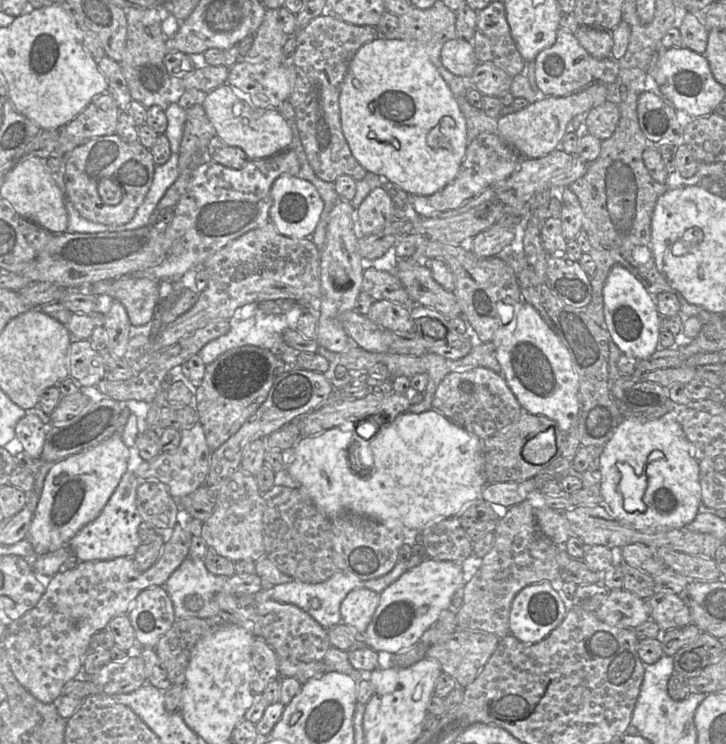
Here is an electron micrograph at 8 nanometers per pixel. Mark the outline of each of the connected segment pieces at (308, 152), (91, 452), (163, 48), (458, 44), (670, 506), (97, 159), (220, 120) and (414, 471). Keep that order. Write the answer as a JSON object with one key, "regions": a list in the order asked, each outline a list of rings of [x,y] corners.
{"regions":[[[[333,14],[320,15],[297,31],[296,50],[291,65],[286,65],[292,92],[289,101],[295,110],[295,123],[301,145],[314,173],[334,183],[341,175],[362,180],[367,170],[354,158],[340,122],[340,88],[350,61],[366,43],[379,37],[375,26],[353,25]]],[[[118,431],[85,452],[55,462],[46,477],[28,532],[28,539],[37,556],[56,551],[67,545],[84,526],[100,514],[127,472],[129,458],[130,449],[124,444],[121,431]]],[[[154,7],[147,9],[124,9],[127,19],[127,45],[124,58],[120,64],[125,77],[132,100],[135,100],[146,108],[157,105],[166,110],[170,104],[179,102],[186,91],[184,81],[171,76],[164,63],[167,51],[167,39],[162,22],[170,15],[166,7]]],[[[462,38],[448,40],[441,49],[443,65],[453,74],[469,77],[479,63],[472,41]]],[[[658,418],[649,421],[637,421],[623,419],[599,456],[599,471],[601,473],[600,491],[603,498],[603,505],[610,515],[623,524],[644,534],[681,529],[690,524],[699,513],[698,508],[701,504],[699,461],[693,456],[692,444],[686,438],[681,425],[676,420],[661,420]]],[[[116,133],[92,138],[76,147],[66,159],[64,180],[67,198],[76,211],[90,222],[104,225],[127,224],[133,219],[149,192],[155,166],[150,150],[140,142],[128,143]]],[[[223,84],[207,92],[202,106],[216,134],[226,144],[241,148],[249,160],[268,158],[291,148],[292,129],[279,111],[257,108],[249,94],[234,86]]],[[[433,409],[421,413],[406,411],[399,414],[394,421],[383,424],[374,438],[365,440],[360,438],[354,425],[342,425],[331,428],[317,436],[300,437],[294,446],[294,461],[285,467],[288,475],[309,495],[318,509],[331,521],[343,514],[367,516],[384,523],[388,528],[422,529],[426,524],[437,516],[457,516],[466,505],[479,500],[484,486],[487,484],[484,472],[484,456],[482,440],[476,435],[468,432],[463,427],[453,423],[442,414]]]]}

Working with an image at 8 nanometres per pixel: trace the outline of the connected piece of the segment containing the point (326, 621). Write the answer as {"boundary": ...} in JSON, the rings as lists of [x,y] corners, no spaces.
{"boundary":[[[398,561],[389,573],[370,580],[361,580],[351,572],[337,570],[329,579],[317,584],[309,584],[300,580],[295,580],[291,583],[265,586],[264,589],[255,594],[253,598],[255,600],[255,604],[256,601],[267,599],[272,599],[281,603],[293,604],[308,613],[323,628],[329,629],[332,626],[343,623],[340,614],[340,606],[349,592],[356,588],[368,588],[380,594],[384,589],[410,569],[411,568],[408,568],[407,562]]]}

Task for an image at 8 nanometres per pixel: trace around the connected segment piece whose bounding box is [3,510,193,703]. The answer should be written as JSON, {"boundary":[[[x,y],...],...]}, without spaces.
{"boundary":[[[180,511],[179,521],[174,526],[172,530],[159,530],[159,535],[162,535],[164,538],[164,545],[161,555],[155,564],[146,571],[140,571],[136,568],[133,558],[128,557],[118,557],[112,560],[100,560],[100,561],[82,561],[79,562],[78,566],[74,569],[67,571],[59,571],[51,579],[49,584],[46,587],[46,590],[38,603],[31,610],[26,612],[19,619],[14,620],[8,627],[6,627],[3,633],[3,640],[5,642],[7,658],[10,664],[10,667],[17,678],[17,680],[38,700],[43,703],[53,703],[59,696],[63,695],[62,690],[64,685],[74,679],[81,671],[84,665],[84,660],[86,654],[89,650],[89,643],[91,637],[98,631],[102,631],[109,621],[117,616],[122,614],[127,614],[129,608],[132,606],[133,601],[136,599],[138,594],[152,586],[164,586],[166,581],[175,572],[178,567],[183,563],[183,561],[190,556],[190,544],[192,540],[192,519],[186,512]]]}

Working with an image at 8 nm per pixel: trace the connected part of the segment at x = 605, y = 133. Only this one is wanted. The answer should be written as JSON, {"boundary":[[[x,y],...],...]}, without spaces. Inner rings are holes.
{"boundary":[[[606,100],[586,113],[583,132],[600,140],[608,139],[617,127],[619,116],[618,107]]]}

